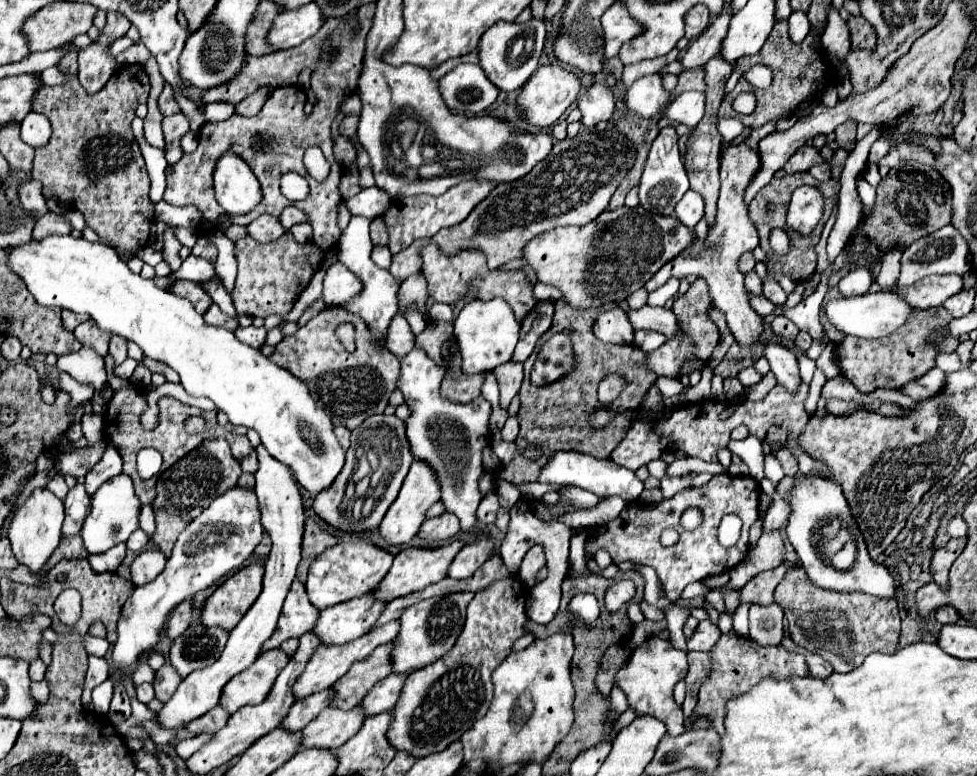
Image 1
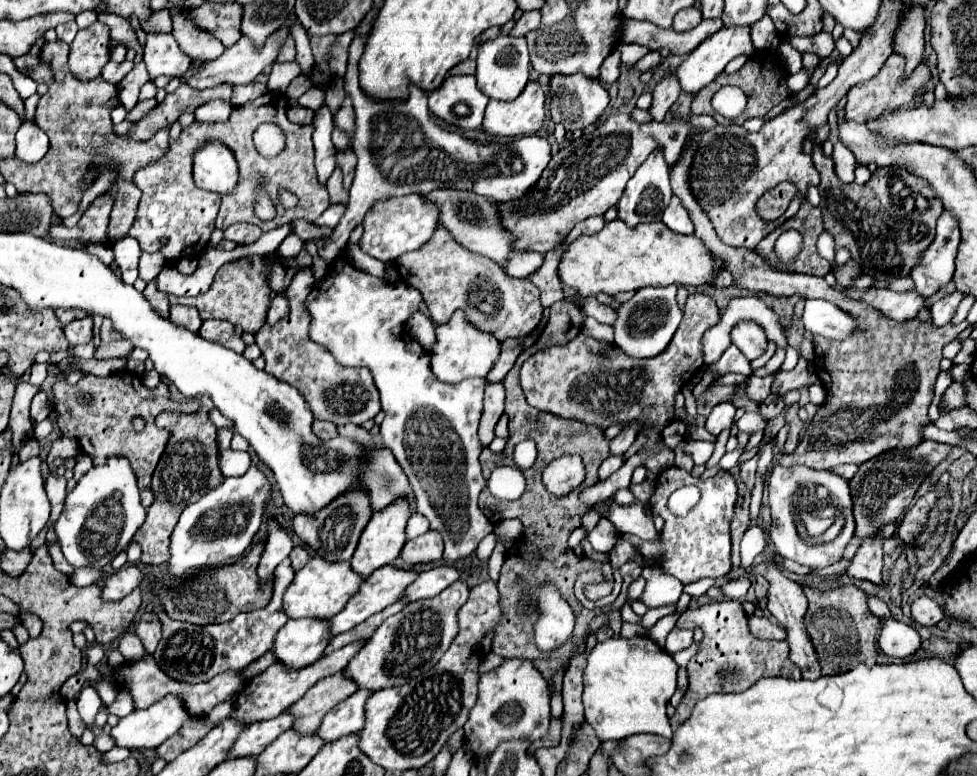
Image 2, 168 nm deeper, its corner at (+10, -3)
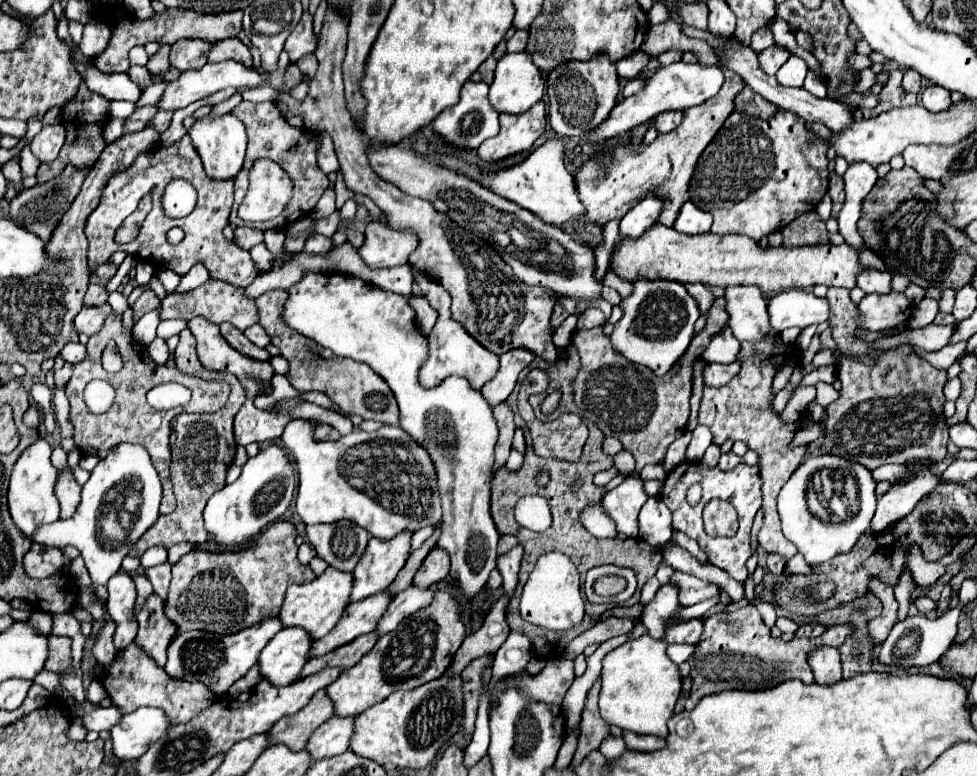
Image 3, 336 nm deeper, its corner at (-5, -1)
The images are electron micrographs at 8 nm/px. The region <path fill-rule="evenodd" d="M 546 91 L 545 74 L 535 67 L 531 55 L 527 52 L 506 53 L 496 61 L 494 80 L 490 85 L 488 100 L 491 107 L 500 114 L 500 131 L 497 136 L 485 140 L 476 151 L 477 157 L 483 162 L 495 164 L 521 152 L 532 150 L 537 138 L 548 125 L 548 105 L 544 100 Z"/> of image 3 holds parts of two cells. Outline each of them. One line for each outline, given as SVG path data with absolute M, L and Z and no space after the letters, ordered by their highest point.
M527 52L506 53L501 60L496 61L494 80L490 85L488 100L491 107L500 115L523 115L529 108L545 98L545 74L535 67L531 55Z
M544 99L523 115L500 115L497 136L485 140L476 151L483 162L495 164L521 152L532 150L548 125L548 105Z

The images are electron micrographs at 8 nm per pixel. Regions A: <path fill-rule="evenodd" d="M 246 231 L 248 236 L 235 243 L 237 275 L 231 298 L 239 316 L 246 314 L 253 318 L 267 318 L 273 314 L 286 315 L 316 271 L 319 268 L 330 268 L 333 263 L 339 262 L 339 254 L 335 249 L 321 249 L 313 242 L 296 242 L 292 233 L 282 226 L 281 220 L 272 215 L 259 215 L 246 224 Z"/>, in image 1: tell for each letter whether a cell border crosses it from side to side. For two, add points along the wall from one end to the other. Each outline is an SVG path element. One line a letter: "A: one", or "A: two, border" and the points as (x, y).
A: two, border (285, 230), (275, 240), (264, 243), (260, 243), (248, 236)

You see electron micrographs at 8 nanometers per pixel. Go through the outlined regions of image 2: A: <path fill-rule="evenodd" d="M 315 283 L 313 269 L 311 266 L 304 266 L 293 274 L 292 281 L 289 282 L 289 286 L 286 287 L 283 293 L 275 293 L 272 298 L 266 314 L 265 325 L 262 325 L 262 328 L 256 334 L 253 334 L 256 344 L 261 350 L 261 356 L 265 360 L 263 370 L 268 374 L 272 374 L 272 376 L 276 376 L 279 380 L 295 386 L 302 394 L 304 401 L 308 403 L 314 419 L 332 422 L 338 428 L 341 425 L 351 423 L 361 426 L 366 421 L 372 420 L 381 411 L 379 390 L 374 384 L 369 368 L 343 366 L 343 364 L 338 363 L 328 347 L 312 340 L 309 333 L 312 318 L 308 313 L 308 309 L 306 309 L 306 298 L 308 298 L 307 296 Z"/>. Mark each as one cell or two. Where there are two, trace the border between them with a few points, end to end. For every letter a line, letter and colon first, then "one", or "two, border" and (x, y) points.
A: two, border (284, 292), (288, 301), (289, 312), (272, 325), (265, 325)

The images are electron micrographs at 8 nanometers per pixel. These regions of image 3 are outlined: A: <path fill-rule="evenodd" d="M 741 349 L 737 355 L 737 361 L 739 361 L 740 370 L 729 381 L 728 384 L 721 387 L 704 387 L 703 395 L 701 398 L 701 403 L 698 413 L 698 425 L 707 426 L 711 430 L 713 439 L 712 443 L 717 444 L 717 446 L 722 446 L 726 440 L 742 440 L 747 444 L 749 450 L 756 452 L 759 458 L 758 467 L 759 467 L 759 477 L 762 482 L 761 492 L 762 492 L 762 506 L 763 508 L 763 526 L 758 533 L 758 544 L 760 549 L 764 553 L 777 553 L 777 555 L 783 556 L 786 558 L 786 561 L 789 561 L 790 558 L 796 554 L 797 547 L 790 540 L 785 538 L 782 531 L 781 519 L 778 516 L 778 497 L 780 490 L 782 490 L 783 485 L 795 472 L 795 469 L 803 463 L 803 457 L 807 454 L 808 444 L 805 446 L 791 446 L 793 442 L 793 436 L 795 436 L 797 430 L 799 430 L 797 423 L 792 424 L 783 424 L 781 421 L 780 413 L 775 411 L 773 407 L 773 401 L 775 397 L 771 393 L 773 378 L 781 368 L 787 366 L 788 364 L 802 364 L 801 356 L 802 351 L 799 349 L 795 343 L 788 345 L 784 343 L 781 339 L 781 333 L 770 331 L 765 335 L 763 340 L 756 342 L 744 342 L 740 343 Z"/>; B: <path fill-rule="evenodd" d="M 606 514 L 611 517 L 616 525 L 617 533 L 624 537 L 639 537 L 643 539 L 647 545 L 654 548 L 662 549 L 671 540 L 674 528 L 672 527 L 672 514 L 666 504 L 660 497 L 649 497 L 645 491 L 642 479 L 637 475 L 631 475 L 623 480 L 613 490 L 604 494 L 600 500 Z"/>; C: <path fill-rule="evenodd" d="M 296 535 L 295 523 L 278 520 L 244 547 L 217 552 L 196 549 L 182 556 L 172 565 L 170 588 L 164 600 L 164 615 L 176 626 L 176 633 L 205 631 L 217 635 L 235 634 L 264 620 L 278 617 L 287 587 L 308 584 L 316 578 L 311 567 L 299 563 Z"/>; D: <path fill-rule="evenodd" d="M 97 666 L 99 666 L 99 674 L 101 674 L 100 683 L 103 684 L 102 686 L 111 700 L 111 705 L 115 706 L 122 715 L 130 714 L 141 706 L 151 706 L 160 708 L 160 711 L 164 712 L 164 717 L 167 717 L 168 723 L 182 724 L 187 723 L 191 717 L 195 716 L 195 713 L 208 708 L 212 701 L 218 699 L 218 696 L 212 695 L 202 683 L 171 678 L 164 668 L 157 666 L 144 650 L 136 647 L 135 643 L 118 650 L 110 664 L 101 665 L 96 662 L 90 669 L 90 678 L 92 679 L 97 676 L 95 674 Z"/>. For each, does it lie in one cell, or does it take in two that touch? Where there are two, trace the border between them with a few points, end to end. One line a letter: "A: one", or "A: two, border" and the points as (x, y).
A: one
B: two, border (649, 497), (637, 516), (638, 535)
C: one
D: one

